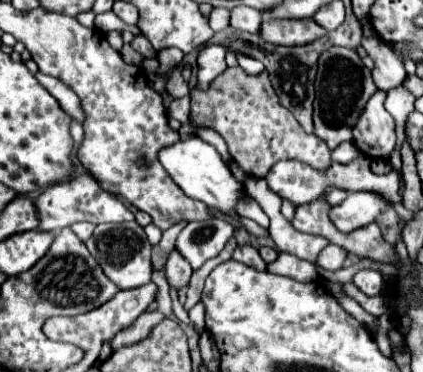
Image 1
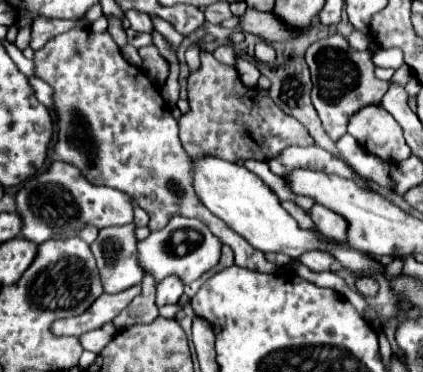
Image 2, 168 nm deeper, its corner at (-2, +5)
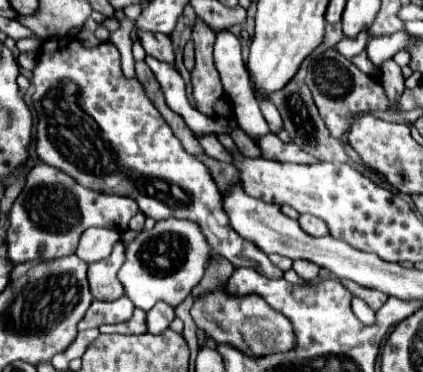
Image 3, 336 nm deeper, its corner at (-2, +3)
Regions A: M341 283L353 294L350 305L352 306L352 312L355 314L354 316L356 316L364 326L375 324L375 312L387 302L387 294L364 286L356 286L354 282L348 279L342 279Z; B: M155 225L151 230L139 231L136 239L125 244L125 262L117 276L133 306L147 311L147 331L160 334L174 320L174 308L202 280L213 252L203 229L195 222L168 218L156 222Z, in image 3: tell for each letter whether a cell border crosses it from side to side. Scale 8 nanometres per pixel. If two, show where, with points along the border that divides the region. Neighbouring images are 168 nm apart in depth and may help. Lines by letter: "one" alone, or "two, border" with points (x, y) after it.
A: two, border (353, 295), (362, 299), (375, 311)
B: two, border (175, 306), (163, 300), (158, 300), (147, 311)

